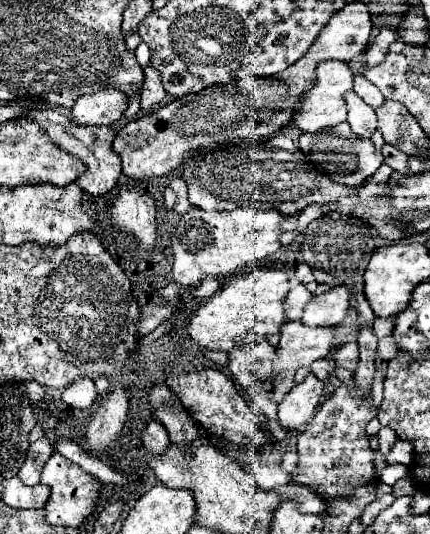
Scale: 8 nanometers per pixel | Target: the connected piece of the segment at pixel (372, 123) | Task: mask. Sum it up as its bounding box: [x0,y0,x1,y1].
[345,91,377,139]

